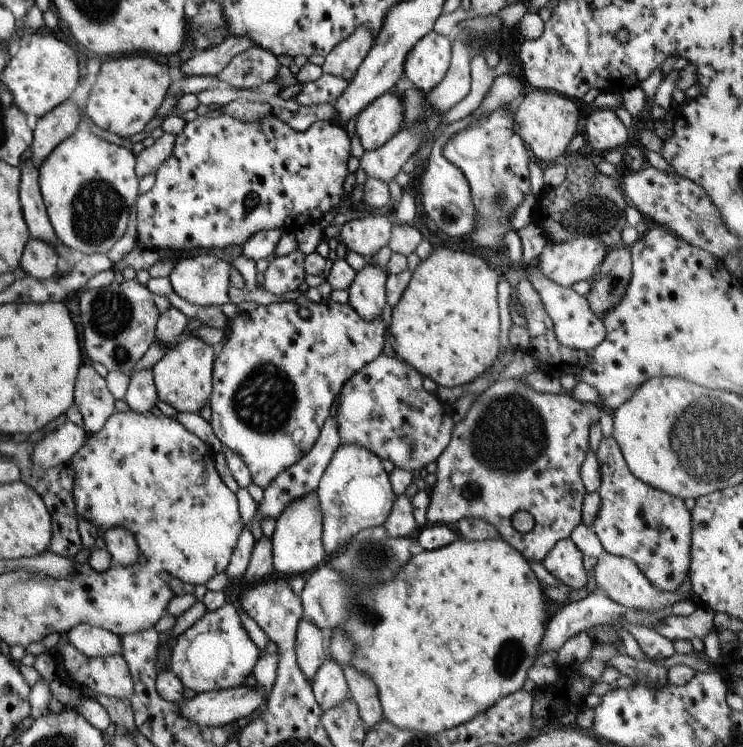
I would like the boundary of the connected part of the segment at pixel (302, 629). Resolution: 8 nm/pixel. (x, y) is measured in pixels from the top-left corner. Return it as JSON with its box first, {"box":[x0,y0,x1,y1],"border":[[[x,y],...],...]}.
{"box":[294,618,327,682],"border":[[[302,618],[297,623],[294,653],[298,667],[310,682],[310,678],[327,656],[323,652],[323,636],[320,630],[307,619]]]}

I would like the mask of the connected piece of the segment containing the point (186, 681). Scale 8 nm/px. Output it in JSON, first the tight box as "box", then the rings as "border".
{"box":[168,602,260,693],"border":[[[224,602],[221,607],[207,611],[195,624],[176,636],[170,646],[168,668],[184,687],[195,693],[204,693],[245,685],[260,656],[259,649],[241,627],[235,608],[231,603]]]}

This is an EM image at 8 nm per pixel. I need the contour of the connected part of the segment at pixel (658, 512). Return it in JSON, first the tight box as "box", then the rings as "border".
{"box":[591,436,690,593],"border":[[[611,436],[601,438],[596,451],[600,507],[591,528],[603,551],[632,560],[655,590],[673,593],[688,574],[690,563],[690,511],[680,498],[651,488],[637,480],[626,467]]]}

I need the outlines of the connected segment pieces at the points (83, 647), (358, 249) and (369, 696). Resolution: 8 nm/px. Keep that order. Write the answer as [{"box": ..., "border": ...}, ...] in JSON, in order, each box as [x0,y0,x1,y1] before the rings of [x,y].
[{"box":[67,623,120,657],"border":[[[79,623],[67,632],[68,644],[86,657],[106,657],[119,655],[120,638],[112,632]]]},{"box":[338,214,391,260],"border":[[[369,214],[341,225],[338,240],[350,251],[369,260],[388,243],[391,227],[389,218]]]},{"box":[342,667,382,731],"border":[[[345,667],[342,671],[348,686],[348,696],[355,701],[358,715],[367,731],[373,723],[382,718],[376,684],[365,673],[358,672],[353,667]]]}]

